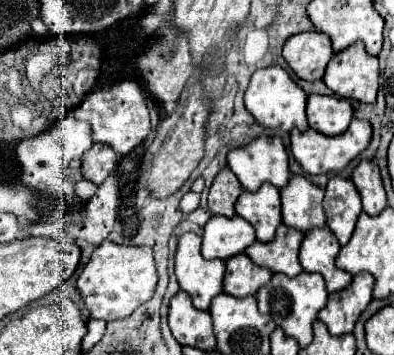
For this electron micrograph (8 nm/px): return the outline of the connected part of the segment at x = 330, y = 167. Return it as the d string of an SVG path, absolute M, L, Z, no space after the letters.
M353 118L353 122L349 124L347 132L343 132L341 136L333 136L333 138L327 138L311 128L307 128L305 132L299 132L299 130L293 130L291 132L291 154L295 156L295 160L301 164L301 168L311 174L311 176L317 176L317 174L329 174L329 172L341 172L347 168L347 164L351 160L355 160L371 142L371 124L367 120L357 120Z

